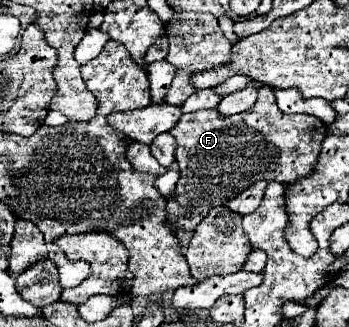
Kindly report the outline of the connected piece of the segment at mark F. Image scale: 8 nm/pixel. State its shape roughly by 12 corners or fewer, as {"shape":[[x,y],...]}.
{"shape":[[190,112],[166,222],[194,230],[258,180],[312,174],[328,130],[280,112]]}

